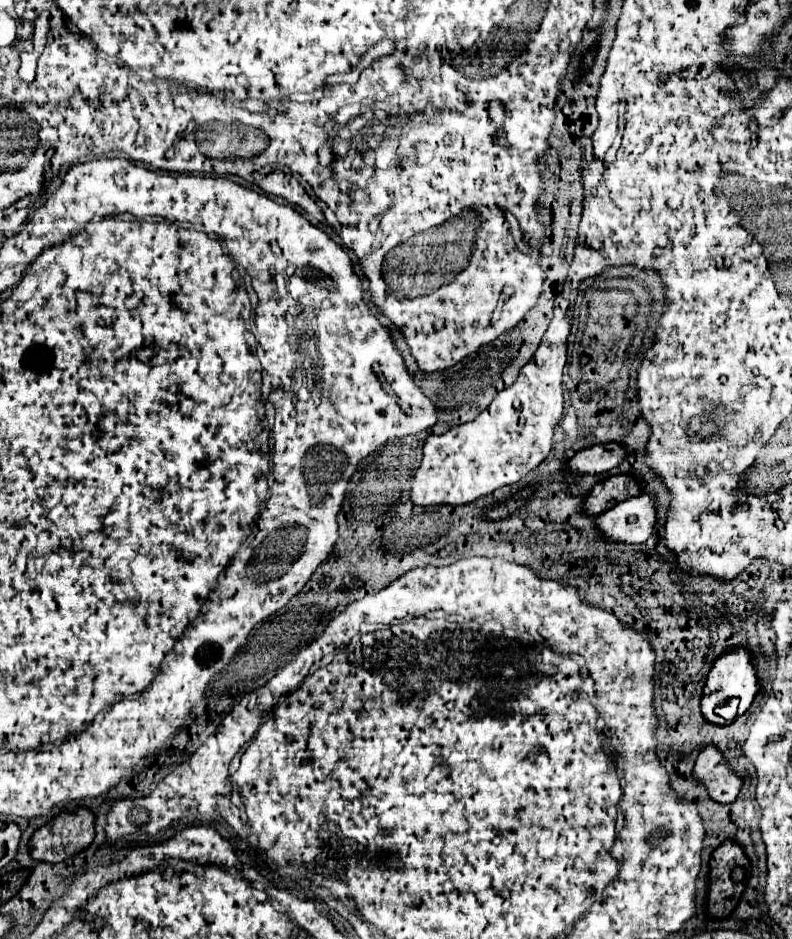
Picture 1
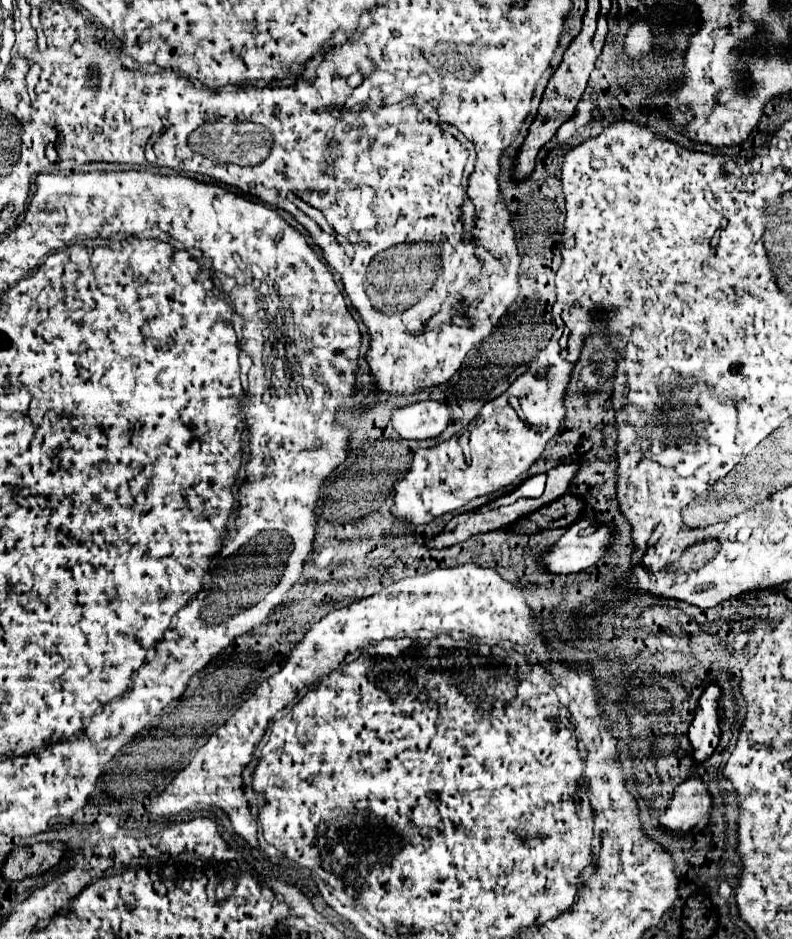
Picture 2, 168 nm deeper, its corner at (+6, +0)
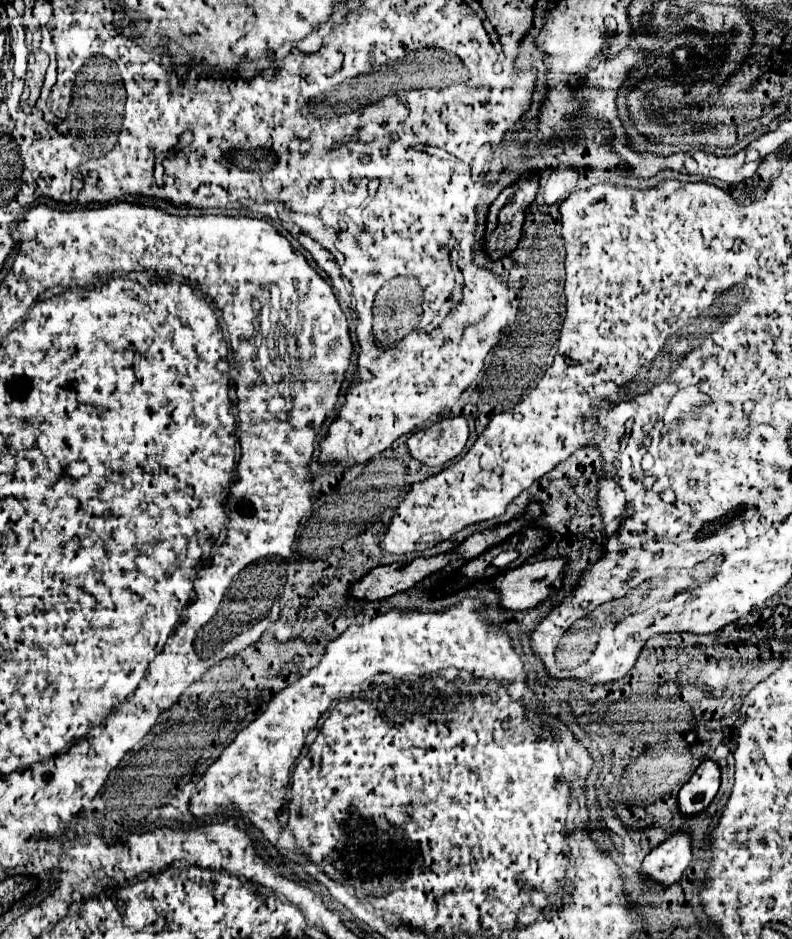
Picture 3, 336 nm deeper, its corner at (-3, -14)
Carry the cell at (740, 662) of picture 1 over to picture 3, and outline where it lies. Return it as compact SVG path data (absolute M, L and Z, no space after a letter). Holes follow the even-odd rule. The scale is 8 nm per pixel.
M703 760L689 782L679 790L679 810L683 814L703 812L715 798L721 782L721 766L713 760Z

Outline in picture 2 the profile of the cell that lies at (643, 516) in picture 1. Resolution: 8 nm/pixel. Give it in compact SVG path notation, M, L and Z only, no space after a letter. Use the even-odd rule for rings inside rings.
M592 520L574 522L550 548L546 548L540 554L542 570L548 572L548 574L558 574L558 576L564 574L566 576L566 574L576 574L576 572L582 572L582 570L594 566L602 558L602 554L606 552L610 532L612 532L610 528L596 526Z

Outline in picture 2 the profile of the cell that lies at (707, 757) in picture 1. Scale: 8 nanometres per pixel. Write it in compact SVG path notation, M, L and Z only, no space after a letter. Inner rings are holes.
M692 776L692 778L688 778L684 784L680 784L676 788L670 806L660 816L660 828L668 830L672 834L680 834L680 832L700 832L708 824L710 812L712 812L712 796L706 792L706 786L704 786L702 778L700 776Z

